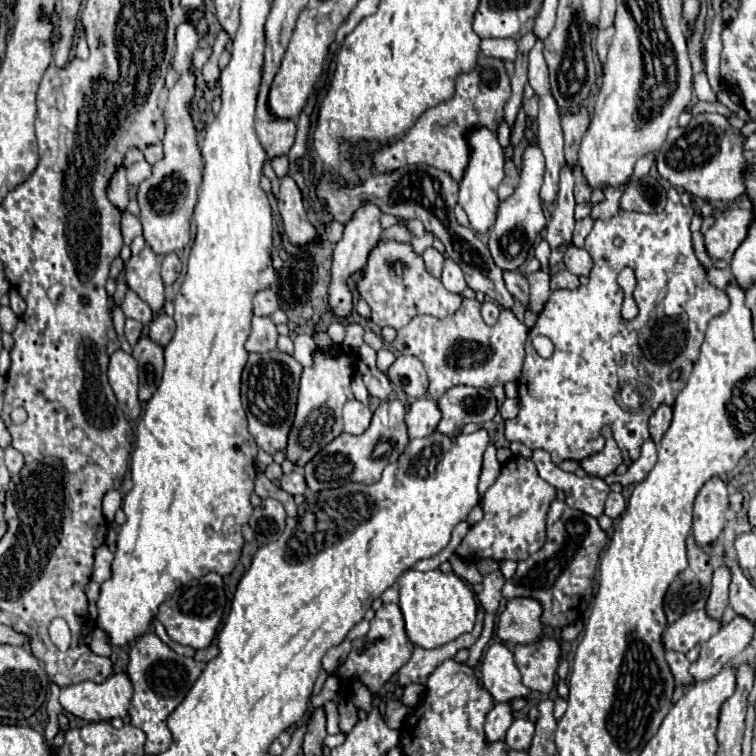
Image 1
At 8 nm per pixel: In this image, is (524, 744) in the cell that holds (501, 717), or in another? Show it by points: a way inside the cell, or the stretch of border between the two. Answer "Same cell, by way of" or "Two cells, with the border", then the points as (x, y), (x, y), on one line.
Two cells, with the border (503, 741), (503, 739), (505, 739), (505, 735), (508, 731), (508, 728), (512, 725), (512, 722), (514, 722), (515, 717), (517, 715)

